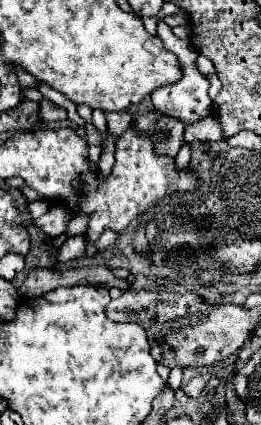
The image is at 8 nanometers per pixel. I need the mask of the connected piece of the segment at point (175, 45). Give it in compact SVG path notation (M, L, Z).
M158 21L158 37L162 39L162 43L166 45L166 49L170 49L170 53L174 53L178 57L178 63L182 65L182 79L176 81L174 85L166 85L162 89L154 89L154 93L150 95L152 97L152 103L158 111L166 113L166 115L172 115L180 121L198 121L202 117L206 117L210 113L210 97L208 97L208 79L198 71L196 67L196 57L198 53L194 51L194 47L190 45L190 41L182 41L178 39L174 33L172 33L172 27L168 27L164 21Z

